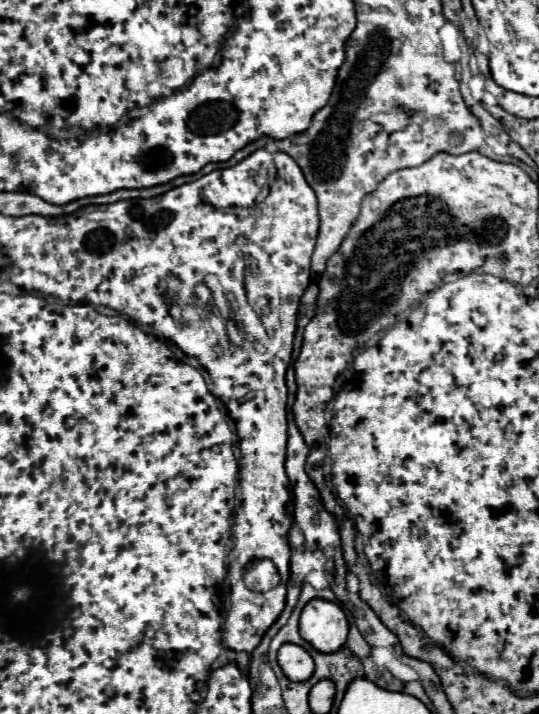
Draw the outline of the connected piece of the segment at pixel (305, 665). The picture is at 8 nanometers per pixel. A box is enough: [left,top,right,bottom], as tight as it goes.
[278,643,314,681]

